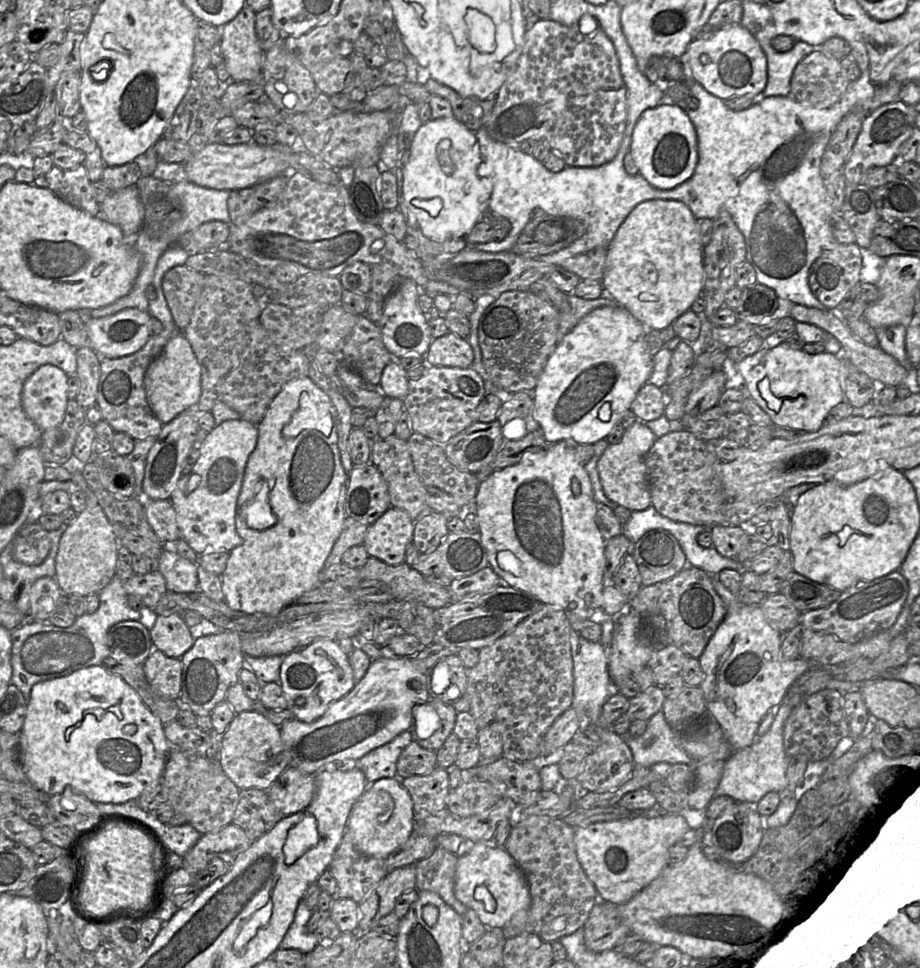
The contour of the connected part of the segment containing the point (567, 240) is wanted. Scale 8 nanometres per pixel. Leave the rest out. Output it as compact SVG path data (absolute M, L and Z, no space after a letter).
M545 214L527 223L511 251L526 258L537 258L568 247L585 232L586 226L580 220Z

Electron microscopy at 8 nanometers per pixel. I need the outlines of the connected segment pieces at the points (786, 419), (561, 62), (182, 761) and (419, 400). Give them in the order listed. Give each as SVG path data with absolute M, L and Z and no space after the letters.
M785 342L773 348L761 348L755 354L736 363L736 370L744 379L747 395L771 417L774 424L788 427L798 432L816 431L826 422L830 411L844 401L844 362L842 356L826 351L808 354L803 349L794 349Z
M550 19L539 20L530 30L525 33L525 44L519 56L516 68L496 94L496 102L492 113L484 125L489 136L509 146L519 146L524 140L531 139L537 142L547 141L551 151L558 153L567 166L575 167L597 167L610 162L616 156L623 140L627 119L627 88L623 81L619 60L613 43L605 32L598 27L590 34L582 34L578 26L565 26Z
M179 747L168 750L162 776L167 802L176 813L186 816L188 824L201 835L215 832L232 823L240 800L240 789L220 767L217 759L200 756Z
M427 366L419 378L409 380L408 392L403 403L404 410L407 410L411 418L413 432L437 443L446 444L451 438L477 421L478 406L484 396L483 379L471 367L464 369Z

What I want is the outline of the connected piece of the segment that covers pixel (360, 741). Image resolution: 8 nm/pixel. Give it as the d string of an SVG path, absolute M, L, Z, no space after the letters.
M407 656L372 660L364 677L345 696L332 702L320 718L311 723L292 718L279 726L283 745L289 754L289 766L315 775L326 763L336 760L358 760L390 742L401 732L410 730L414 709L433 696L427 689L428 672L430 671L423 671L415 666Z

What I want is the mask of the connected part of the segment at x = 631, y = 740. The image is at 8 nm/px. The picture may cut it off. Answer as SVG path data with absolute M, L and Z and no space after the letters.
M661 710L648 720L646 730L641 736L636 738L629 734L619 736L632 751L635 765L650 767L659 762L671 765L695 764L681 747L681 733L669 726Z

